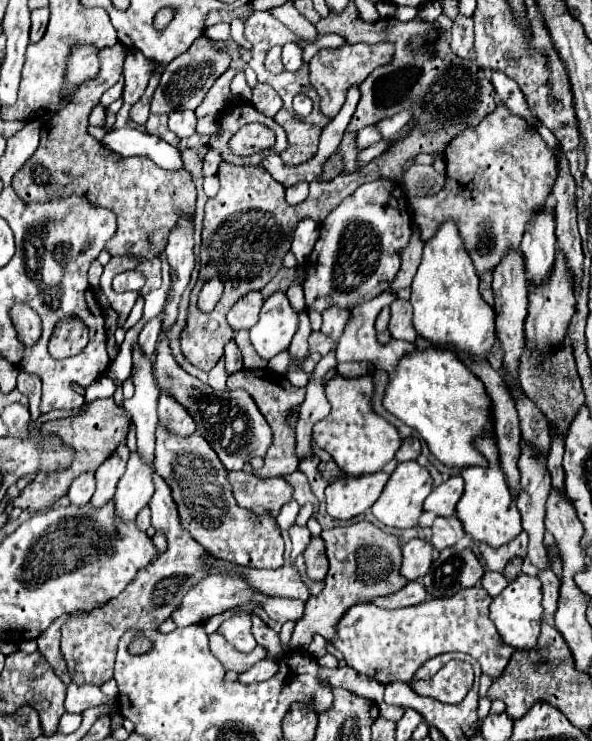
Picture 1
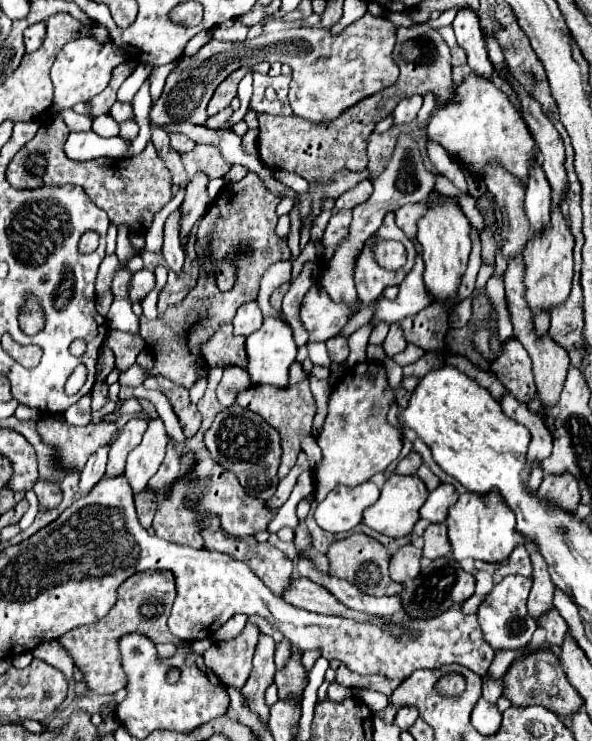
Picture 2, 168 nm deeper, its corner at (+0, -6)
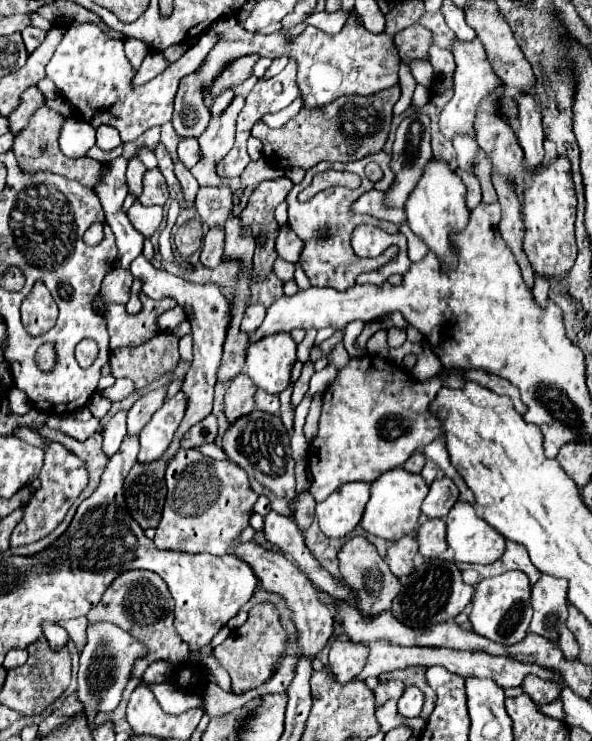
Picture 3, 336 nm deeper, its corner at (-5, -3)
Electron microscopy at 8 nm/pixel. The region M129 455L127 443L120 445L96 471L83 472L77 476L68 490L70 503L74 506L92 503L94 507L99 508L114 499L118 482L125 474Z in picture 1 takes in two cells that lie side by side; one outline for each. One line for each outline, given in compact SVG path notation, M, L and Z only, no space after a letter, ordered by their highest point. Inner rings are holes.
M126 444L120 445L112 452L108 460L96 470L96 490L90 503L96 508L104 507L109 500L114 499L118 482L125 474L126 464L129 460L130 449Z
M96 471L83 472L73 480L68 490L68 498L74 506L84 506L90 503L96 490Z

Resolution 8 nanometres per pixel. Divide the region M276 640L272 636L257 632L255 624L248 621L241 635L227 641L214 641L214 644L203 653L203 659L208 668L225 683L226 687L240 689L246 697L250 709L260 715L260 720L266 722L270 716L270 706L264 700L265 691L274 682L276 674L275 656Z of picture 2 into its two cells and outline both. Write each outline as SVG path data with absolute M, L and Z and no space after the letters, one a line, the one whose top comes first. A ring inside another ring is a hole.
M248 621L241 635L232 640L214 641L203 653L203 659L226 687L241 689L251 675L256 641L257 629Z
M257 632L257 641L252 661L251 675L240 692L246 697L250 709L260 715L266 722L270 716L270 706L264 700L265 691L274 682L276 674L275 656L276 640L272 636Z

